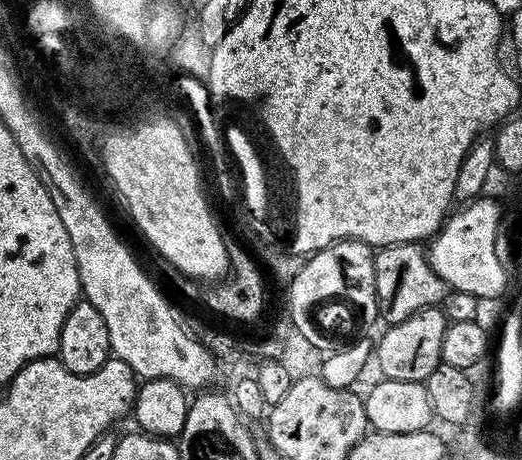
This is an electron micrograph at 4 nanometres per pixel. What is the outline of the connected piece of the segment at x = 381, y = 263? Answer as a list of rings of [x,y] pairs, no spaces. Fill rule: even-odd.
[[[404,242],[380,247],[374,253],[373,259],[377,313],[384,321],[386,318],[389,326],[407,320],[407,316],[425,310],[428,306],[440,307],[444,303],[447,293],[445,281],[437,275],[426,251],[418,243]]]

